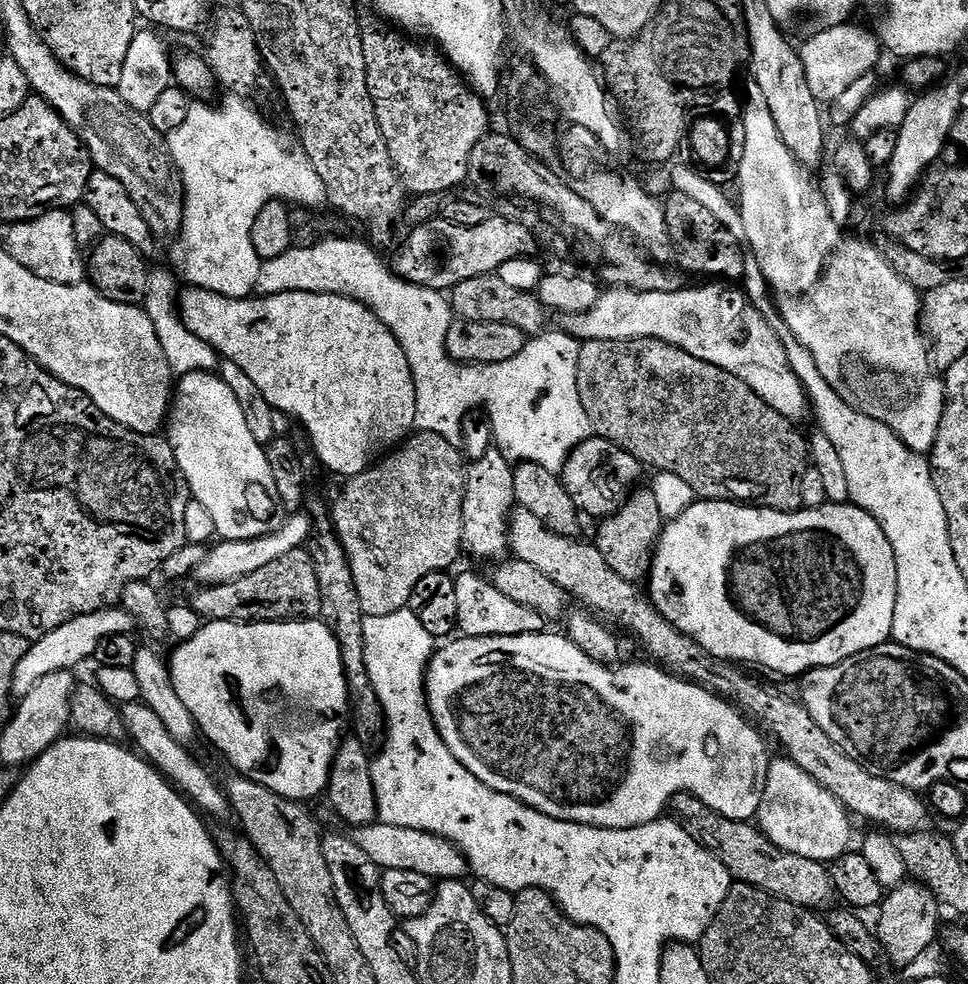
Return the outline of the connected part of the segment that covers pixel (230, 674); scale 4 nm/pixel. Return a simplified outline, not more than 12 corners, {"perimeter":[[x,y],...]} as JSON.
{"perimeter":[[323,619],[205,623],[182,706],[239,775],[309,802],[350,720]]}

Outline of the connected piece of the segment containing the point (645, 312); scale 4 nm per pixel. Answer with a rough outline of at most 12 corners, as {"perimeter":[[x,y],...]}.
{"perimeter":[[728,282],[609,287],[564,316],[586,340],[661,340],[800,422],[772,321]]}

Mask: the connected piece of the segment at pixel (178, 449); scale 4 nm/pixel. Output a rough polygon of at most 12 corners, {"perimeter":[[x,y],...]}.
{"perimeter":[[215,371],[179,377],[166,421],[220,540],[283,526],[265,445]]}

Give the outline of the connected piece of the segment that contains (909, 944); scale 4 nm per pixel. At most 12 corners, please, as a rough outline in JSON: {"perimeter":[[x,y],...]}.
{"perimeter":[[919,882],[897,884],[874,931],[908,968],[941,931],[942,905]]}

